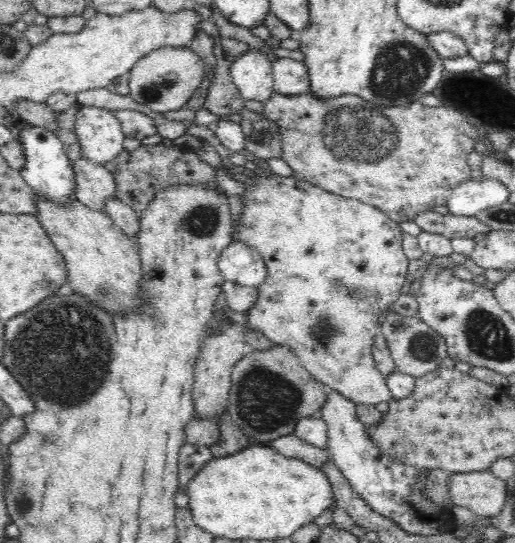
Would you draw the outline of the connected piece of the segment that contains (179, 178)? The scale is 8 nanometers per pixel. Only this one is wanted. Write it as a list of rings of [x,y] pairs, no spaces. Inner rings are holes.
[[[159,143],[159,145],[141,145],[133,151],[121,151],[119,157],[113,161],[107,161],[105,167],[113,173],[117,193],[115,199],[131,205],[137,213],[143,213],[151,201],[165,191],[171,189],[181,189],[181,187],[197,187],[209,193],[221,193],[227,197],[227,193],[221,189],[219,175],[215,167],[211,167],[207,161],[193,157],[195,151],[185,147],[185,145],[175,145],[175,143]]]

